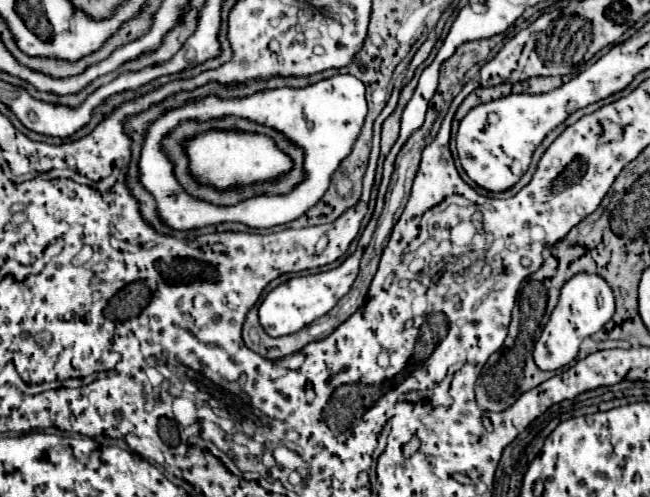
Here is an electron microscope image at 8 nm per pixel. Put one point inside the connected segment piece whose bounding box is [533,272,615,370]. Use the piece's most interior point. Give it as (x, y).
(586, 303)

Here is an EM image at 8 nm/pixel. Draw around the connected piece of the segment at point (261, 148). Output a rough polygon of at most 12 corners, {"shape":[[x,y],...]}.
{"shape":[[205,132],[187,144],[191,174],[217,188],[291,170],[271,138]]}

